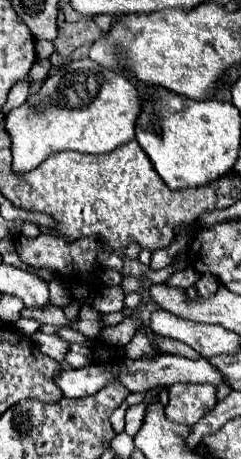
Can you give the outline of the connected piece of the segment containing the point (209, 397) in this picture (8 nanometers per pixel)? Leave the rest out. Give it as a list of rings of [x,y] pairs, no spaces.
[[[175,384],[169,388],[165,414],[187,426],[193,426],[215,406],[215,386],[211,384]]]

